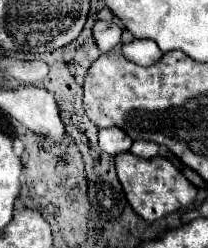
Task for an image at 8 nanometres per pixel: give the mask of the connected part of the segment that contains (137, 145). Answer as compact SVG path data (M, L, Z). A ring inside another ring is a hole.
M143 139L133 141L131 153L137 153L137 157L145 157L145 159L151 159L151 157L167 157L167 159L173 159L167 147L157 145L153 141L143 141Z

